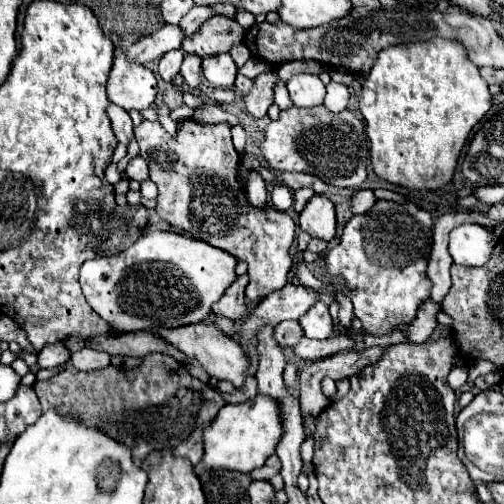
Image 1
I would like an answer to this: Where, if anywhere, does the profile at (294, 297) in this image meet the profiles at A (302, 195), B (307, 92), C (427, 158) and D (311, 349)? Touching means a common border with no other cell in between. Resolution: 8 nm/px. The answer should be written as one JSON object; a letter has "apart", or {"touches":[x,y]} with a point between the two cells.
{"A":"apart","B":"apart","C":"apart","D":"apart"}

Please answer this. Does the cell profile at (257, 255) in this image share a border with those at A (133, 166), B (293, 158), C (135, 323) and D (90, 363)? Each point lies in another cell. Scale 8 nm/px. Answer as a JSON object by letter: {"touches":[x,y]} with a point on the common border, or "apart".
{"A":{"touches":[146,164]},"B":"apart","C":{"touches":[211,244]},"D":"apart"}

